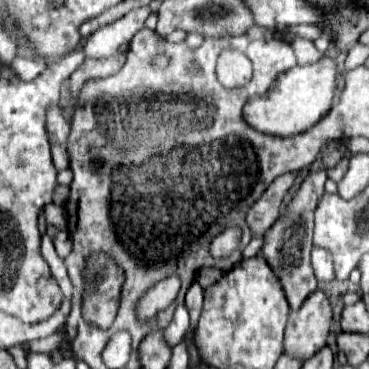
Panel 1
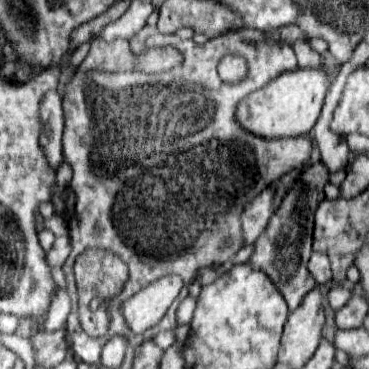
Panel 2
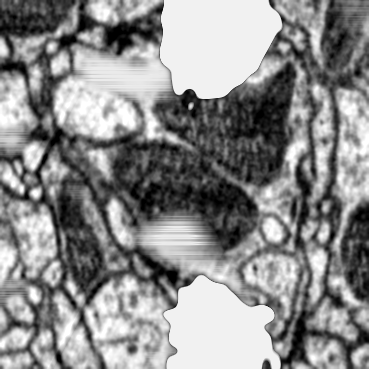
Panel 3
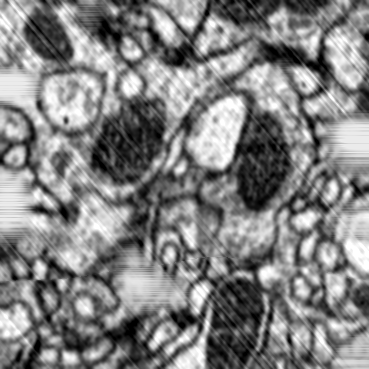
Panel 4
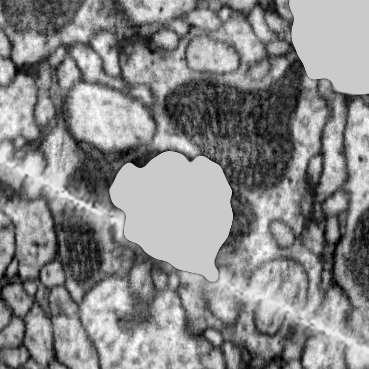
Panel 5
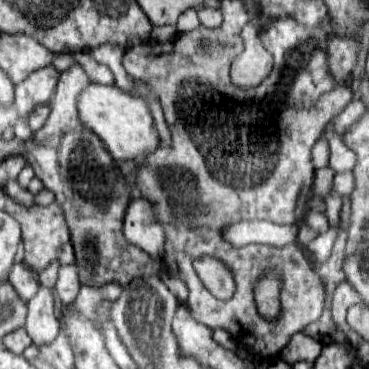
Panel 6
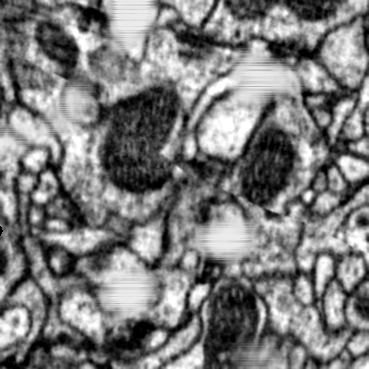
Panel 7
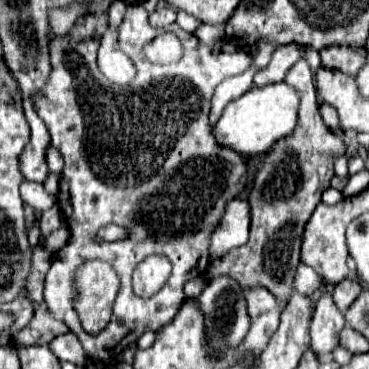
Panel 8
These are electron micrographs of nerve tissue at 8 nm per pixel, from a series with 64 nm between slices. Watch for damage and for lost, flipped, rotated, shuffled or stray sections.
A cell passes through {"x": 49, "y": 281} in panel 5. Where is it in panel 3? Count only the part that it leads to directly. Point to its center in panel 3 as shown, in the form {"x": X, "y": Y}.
{"x": 53, "y": 275}

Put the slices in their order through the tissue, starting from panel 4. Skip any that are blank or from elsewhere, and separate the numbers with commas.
4, 7, 6, 8, 5, 3, 2, 1

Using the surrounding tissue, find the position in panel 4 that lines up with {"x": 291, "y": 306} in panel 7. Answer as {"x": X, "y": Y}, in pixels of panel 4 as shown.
{"x": 295, "y": 302}

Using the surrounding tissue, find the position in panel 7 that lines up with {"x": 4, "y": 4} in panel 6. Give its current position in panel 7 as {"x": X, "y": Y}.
{"x": 356, "y": 0}

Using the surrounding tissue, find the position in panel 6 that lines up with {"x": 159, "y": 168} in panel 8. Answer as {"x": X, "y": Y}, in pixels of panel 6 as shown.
{"x": 209, "y": 168}

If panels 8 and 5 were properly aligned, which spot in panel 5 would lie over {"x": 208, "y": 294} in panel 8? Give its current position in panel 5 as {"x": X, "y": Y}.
{"x": 155, "y": 291}

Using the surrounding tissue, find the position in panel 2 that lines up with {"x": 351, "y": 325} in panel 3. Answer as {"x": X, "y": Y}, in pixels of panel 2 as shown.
{"x": 17, "y": 325}

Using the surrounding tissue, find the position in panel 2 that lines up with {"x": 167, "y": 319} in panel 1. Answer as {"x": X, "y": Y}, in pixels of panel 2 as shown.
{"x": 167, "y": 319}

